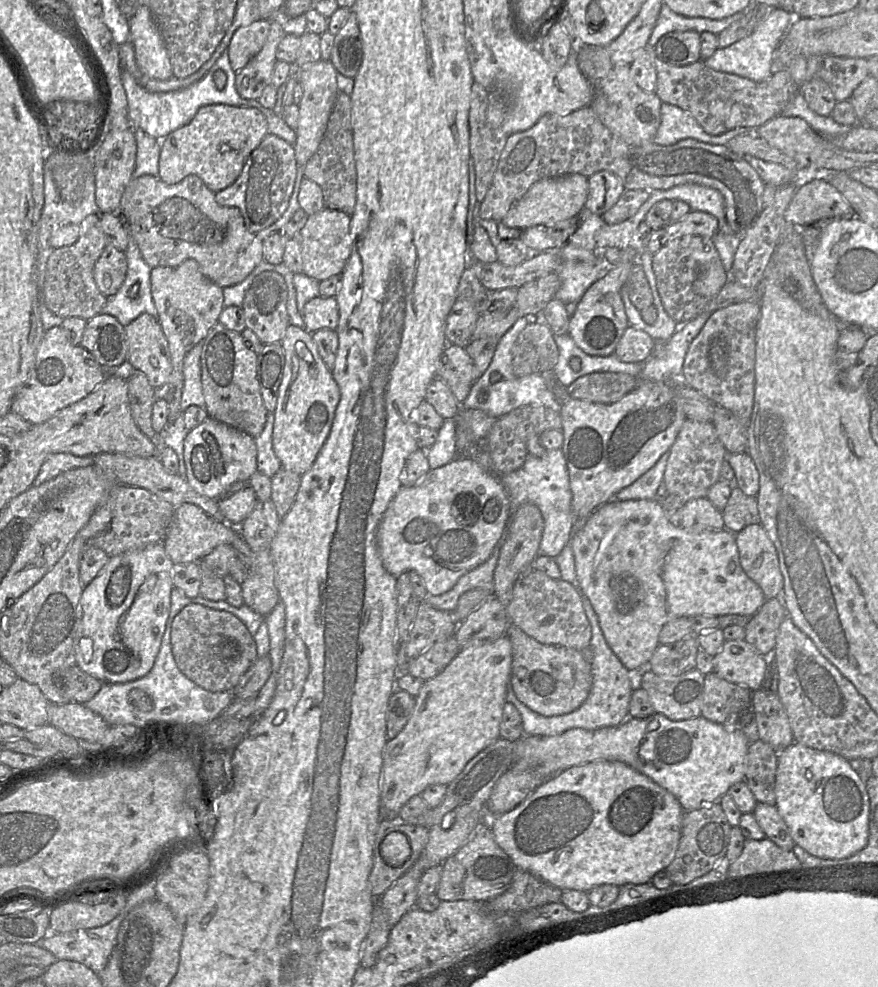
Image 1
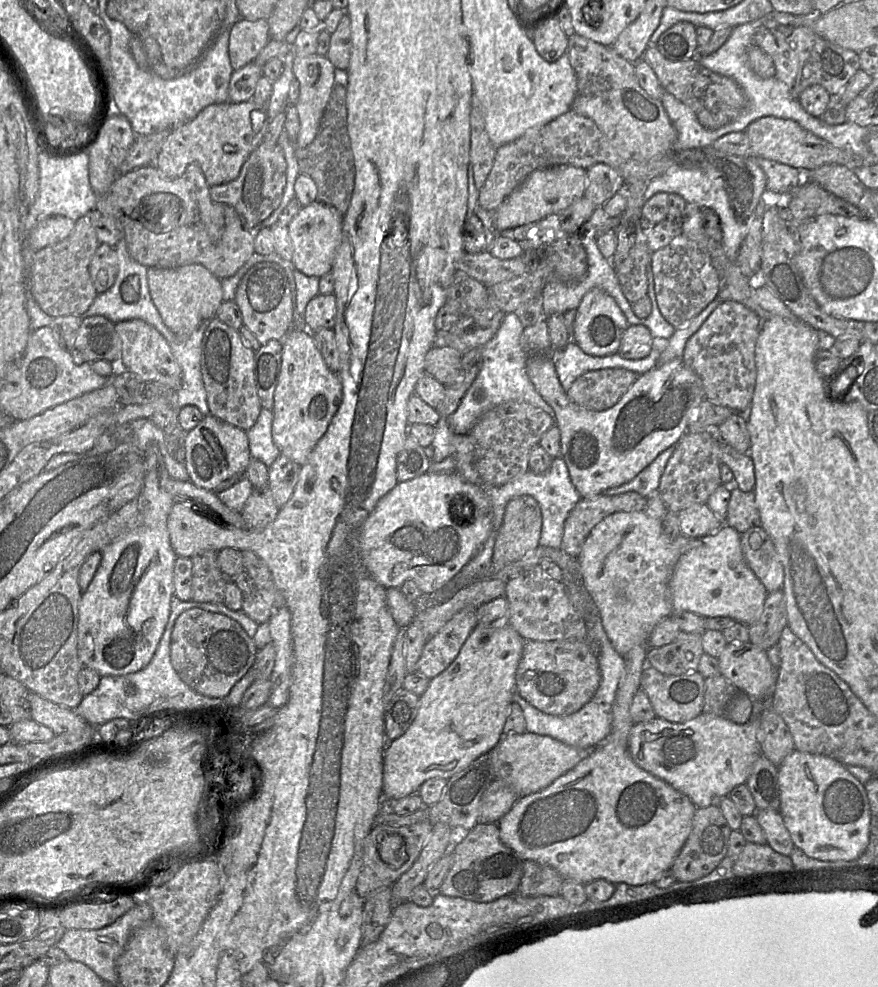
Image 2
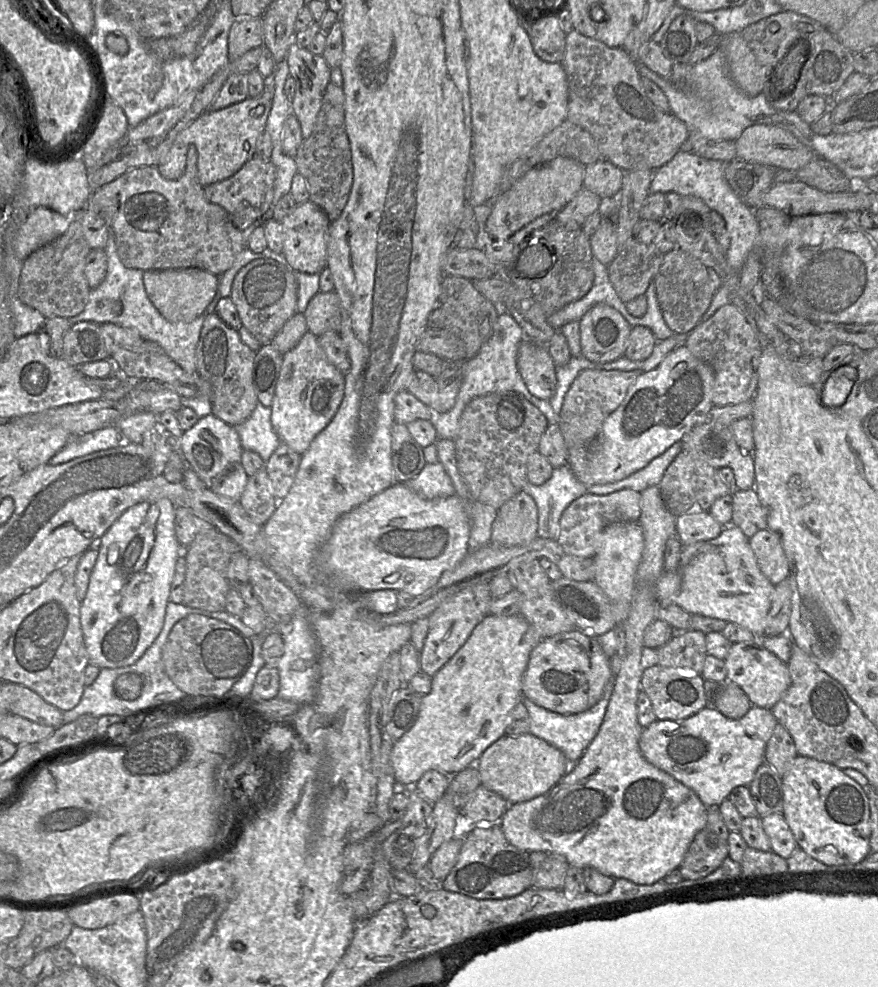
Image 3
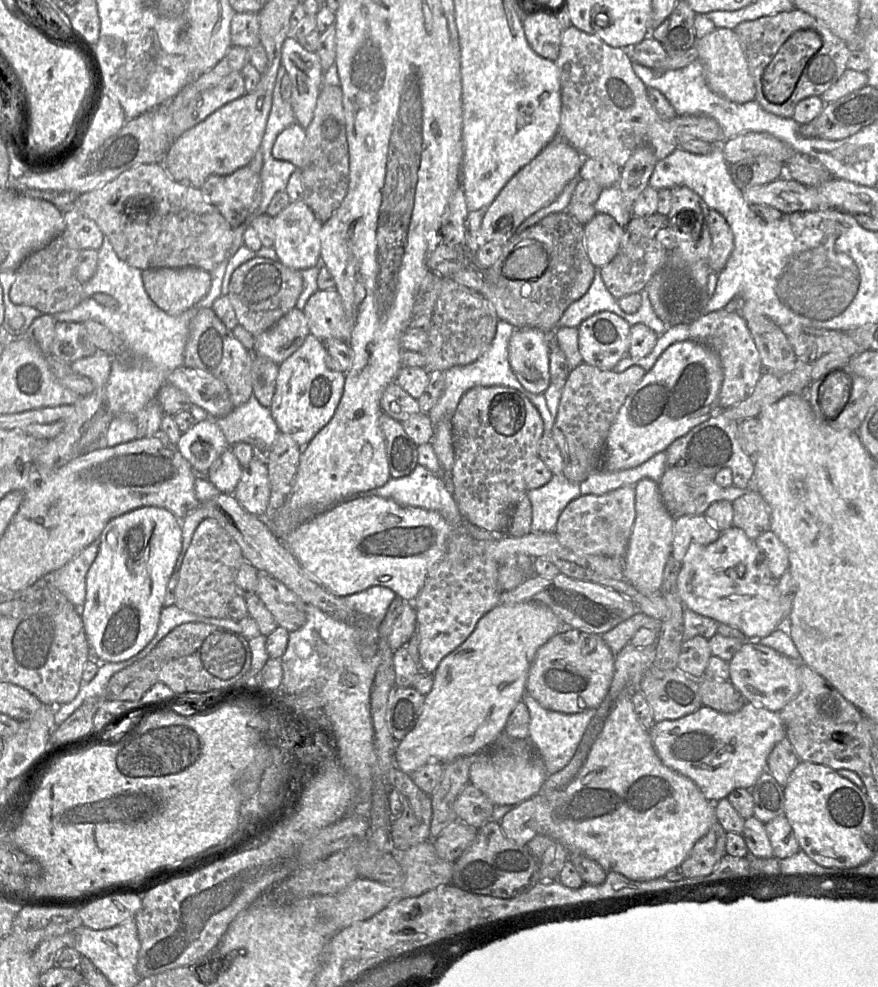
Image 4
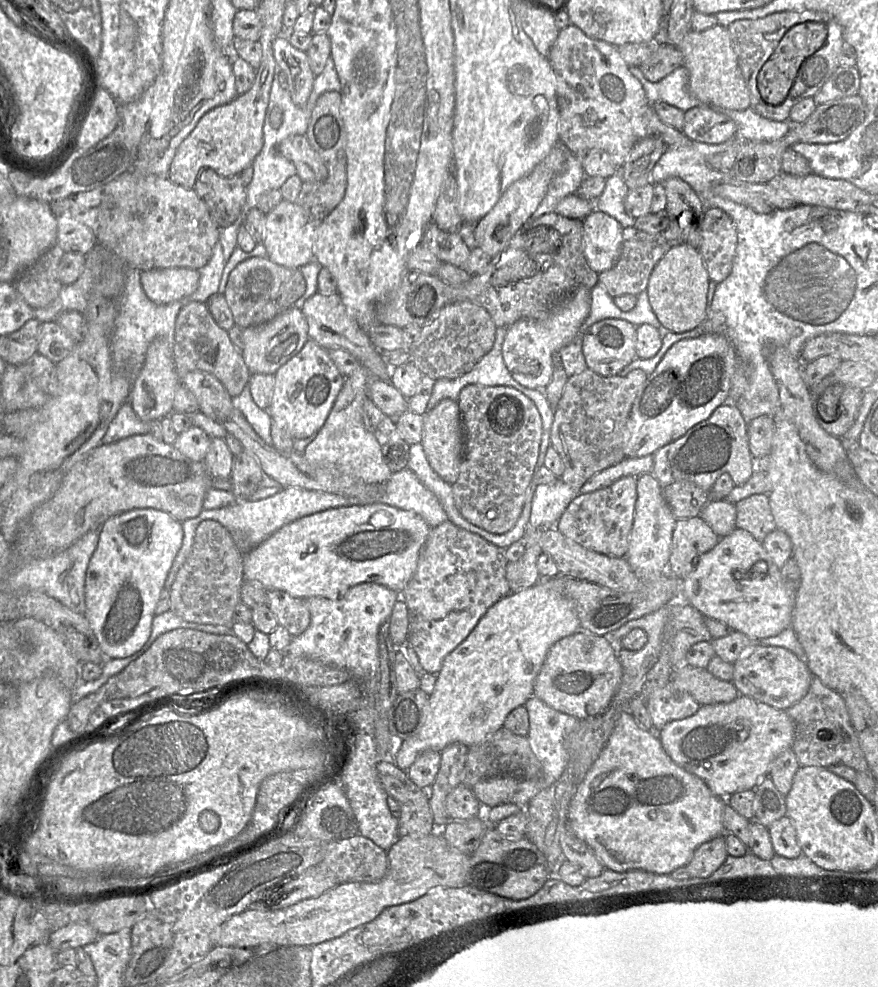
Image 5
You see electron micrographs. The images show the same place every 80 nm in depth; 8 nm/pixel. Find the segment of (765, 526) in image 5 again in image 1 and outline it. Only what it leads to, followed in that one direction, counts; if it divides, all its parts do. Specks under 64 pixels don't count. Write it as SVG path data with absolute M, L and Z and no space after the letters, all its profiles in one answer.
M739 488L732 490L722 514L725 529L734 534L751 524L760 523L757 497L746 495Z

